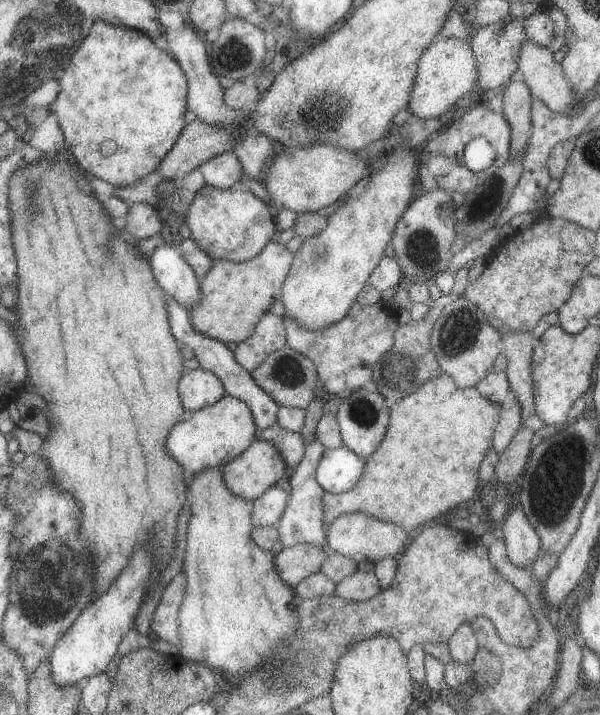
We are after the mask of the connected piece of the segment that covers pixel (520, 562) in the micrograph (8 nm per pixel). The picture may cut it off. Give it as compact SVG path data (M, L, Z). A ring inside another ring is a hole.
M519 508L507 512L507 516L503 516L501 524L495 530L505 540L507 558L511 564L519 568L529 568L535 562L541 552L539 534Z

